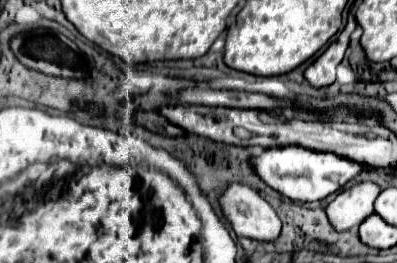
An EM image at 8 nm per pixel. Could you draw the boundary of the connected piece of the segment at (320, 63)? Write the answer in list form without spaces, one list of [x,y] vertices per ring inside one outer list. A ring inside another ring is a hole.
[[[352,24],[348,28],[344,28],[340,34],[338,34],[338,40],[332,42],[304,72],[306,80],[320,88],[320,86],[328,86],[336,80],[336,66],[342,62],[344,58],[344,52],[348,48],[348,38],[350,38],[350,32],[352,32]]]

